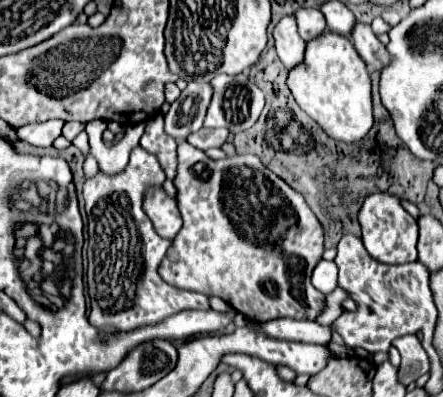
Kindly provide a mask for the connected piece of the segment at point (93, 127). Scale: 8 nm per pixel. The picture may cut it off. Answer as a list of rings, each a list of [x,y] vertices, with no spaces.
[[[92,120],[90,124],[86,124],[86,134],[90,138],[90,154],[98,160],[100,172],[104,172],[108,176],[116,176],[126,168],[130,150],[138,146],[140,136],[144,132],[144,126],[146,126],[146,122],[126,126],[124,138],[118,140],[116,144],[108,146],[102,142],[102,128],[106,128],[106,122]]]

